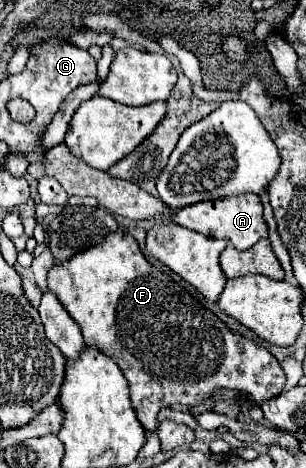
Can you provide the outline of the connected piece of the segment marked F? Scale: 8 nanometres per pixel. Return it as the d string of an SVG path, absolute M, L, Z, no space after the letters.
M117 230L107 236L103 244L87 248L87 252L79 252L79 256L71 256L67 264L53 264L47 272L47 288L79 324L85 344L107 356L113 356L127 380L131 404L147 434L157 430L157 412L163 406L171 406L175 402L195 406L219 388L245 392L253 402L263 404L265 400L277 396L285 384L285 372L269 354L269 350L233 334L213 312L201 304L201 296L191 284L179 276L173 278L153 268L141 254L137 240L125 230Z

